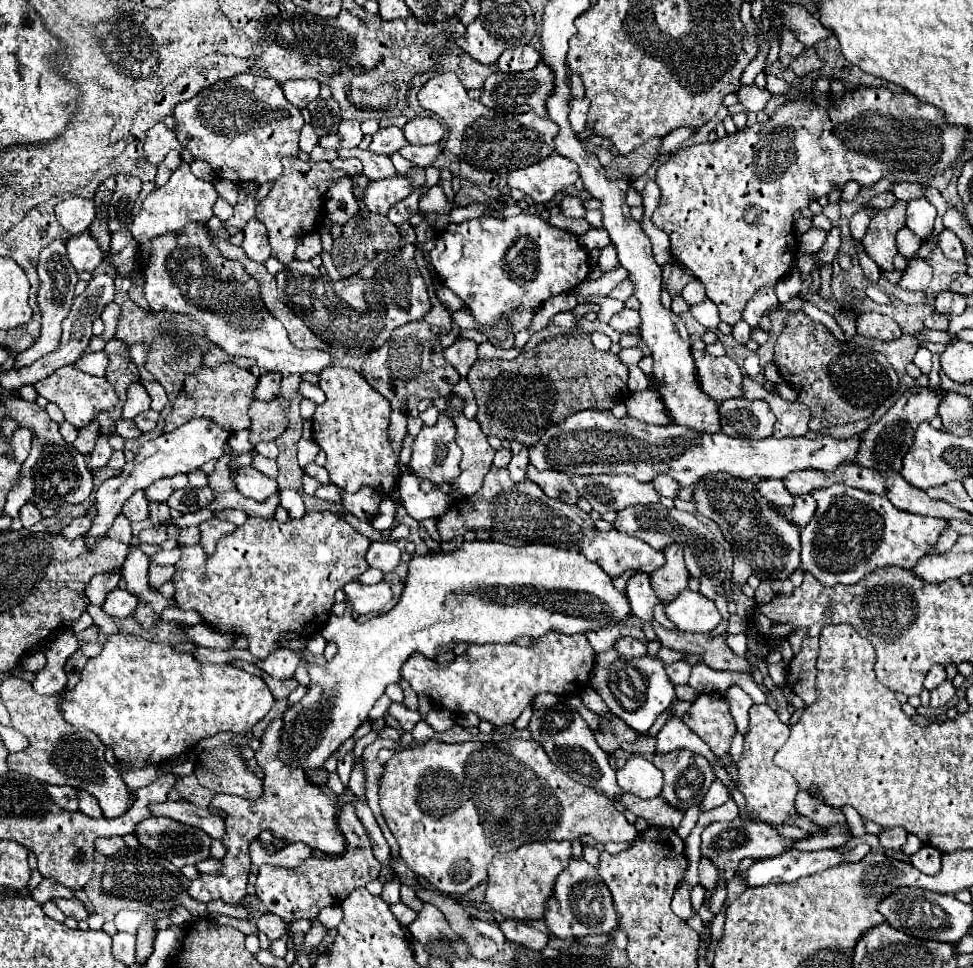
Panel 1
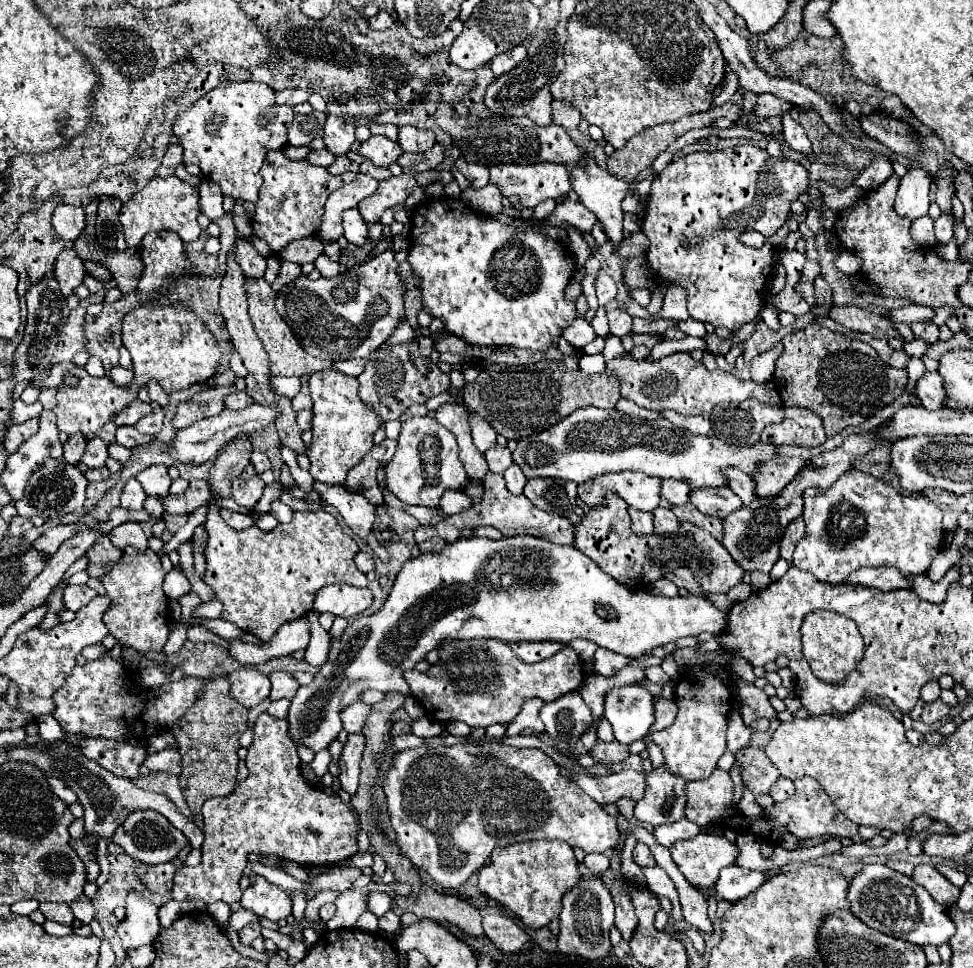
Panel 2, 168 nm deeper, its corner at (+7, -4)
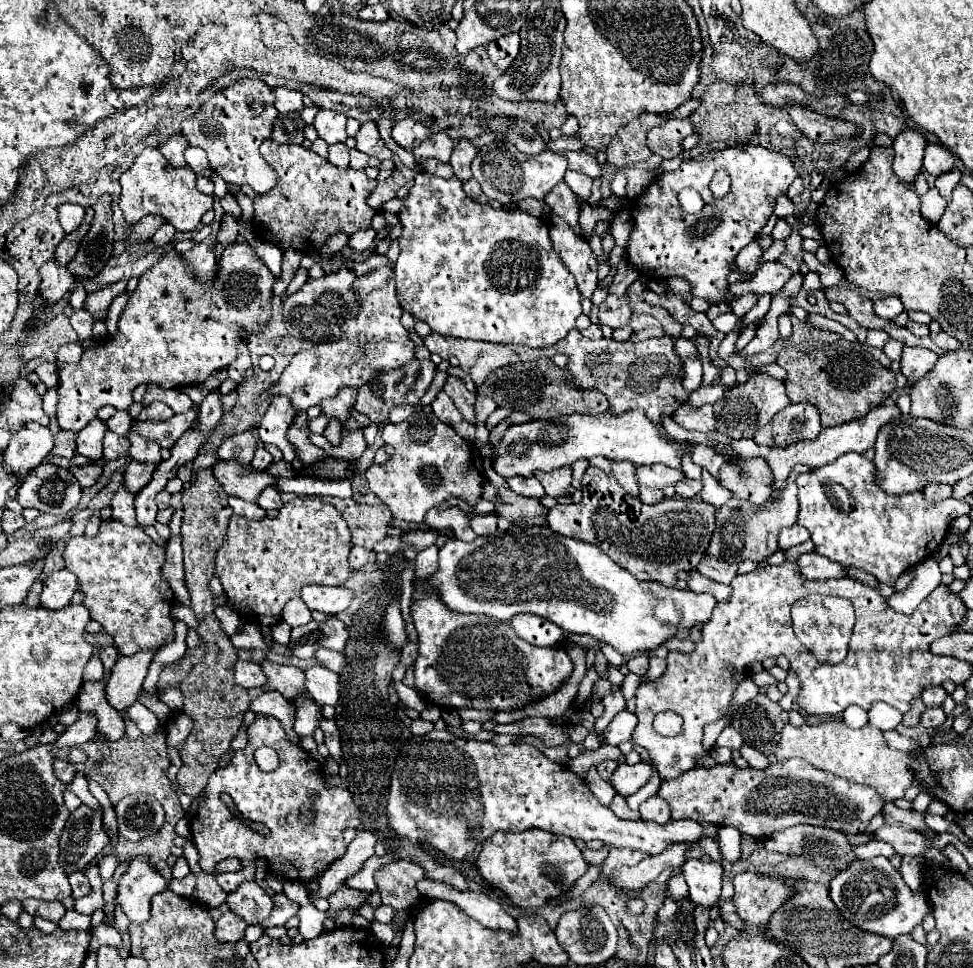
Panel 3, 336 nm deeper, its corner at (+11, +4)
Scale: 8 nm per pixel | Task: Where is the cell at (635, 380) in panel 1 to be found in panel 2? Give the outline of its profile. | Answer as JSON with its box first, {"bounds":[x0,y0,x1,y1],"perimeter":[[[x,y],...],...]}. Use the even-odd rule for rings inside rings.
{"bounds":[602,335,628,361],"perimeter":[[[612,335],[612,337],[606,341],[606,347],[604,347],[602,355],[606,357],[606,361],[612,361],[612,359],[616,359],[616,357],[626,357],[628,353],[624,351],[624,347],[622,347],[620,339]]]}

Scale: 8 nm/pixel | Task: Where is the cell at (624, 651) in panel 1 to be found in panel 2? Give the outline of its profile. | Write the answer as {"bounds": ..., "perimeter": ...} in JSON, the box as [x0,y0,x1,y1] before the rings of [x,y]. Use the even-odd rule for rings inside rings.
{"bounds":[594,647,632,677],"perimeter":[[[602,647],[596,649],[594,659],[596,659],[596,665],[594,665],[596,673],[598,675],[604,675],[604,677],[612,677],[616,671],[620,671],[622,667],[626,667],[632,661],[630,657],[618,655],[618,653],[608,651],[608,649],[602,649]]]}

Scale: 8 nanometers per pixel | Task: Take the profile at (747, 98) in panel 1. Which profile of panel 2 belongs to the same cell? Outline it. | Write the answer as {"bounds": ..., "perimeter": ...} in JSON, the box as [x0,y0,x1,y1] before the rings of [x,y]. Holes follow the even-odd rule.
{"bounds":[752,93,792,117],"perimeter":[[[760,93],[760,95],[756,95],[756,105],[752,109],[752,115],[754,117],[772,117],[772,115],[782,115],[788,109],[792,109],[792,103],[782,101],[770,93]]]}

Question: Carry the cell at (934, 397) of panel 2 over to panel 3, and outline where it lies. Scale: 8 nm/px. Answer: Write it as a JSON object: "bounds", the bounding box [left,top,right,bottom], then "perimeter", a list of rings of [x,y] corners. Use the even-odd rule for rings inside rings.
{"bounds":[900,347,938,387],"perimeter":[[[904,347],[900,365],[902,365],[902,373],[908,377],[908,385],[912,387],[920,377],[924,377],[924,373],[932,369],[936,359],[938,355],[934,351],[922,347]]]}

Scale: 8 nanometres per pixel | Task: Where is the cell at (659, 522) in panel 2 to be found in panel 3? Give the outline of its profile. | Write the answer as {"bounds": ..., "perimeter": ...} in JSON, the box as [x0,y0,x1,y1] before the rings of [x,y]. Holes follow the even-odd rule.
{"bounds":[640,485,664,503],"perimeter":[[[640,485],[640,499],[644,503],[656,503],[656,501],[664,499],[664,493],[662,493],[662,489],[652,489],[652,487]]]}

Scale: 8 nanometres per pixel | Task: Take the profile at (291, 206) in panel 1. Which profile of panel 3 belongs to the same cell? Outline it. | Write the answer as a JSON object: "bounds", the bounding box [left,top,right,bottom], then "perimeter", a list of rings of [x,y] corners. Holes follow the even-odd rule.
{"bounds":[252,139,378,253],"perimeter":[[[272,139],[260,145],[260,153],[266,163],[276,169],[280,181],[268,195],[256,195],[252,225],[280,251],[294,249],[300,253],[318,253],[336,233],[346,233],[350,237],[360,229],[372,227],[370,223],[378,209],[372,209],[366,199],[376,189],[376,179],[368,179],[364,171],[338,169],[312,149],[282,145]]]}

